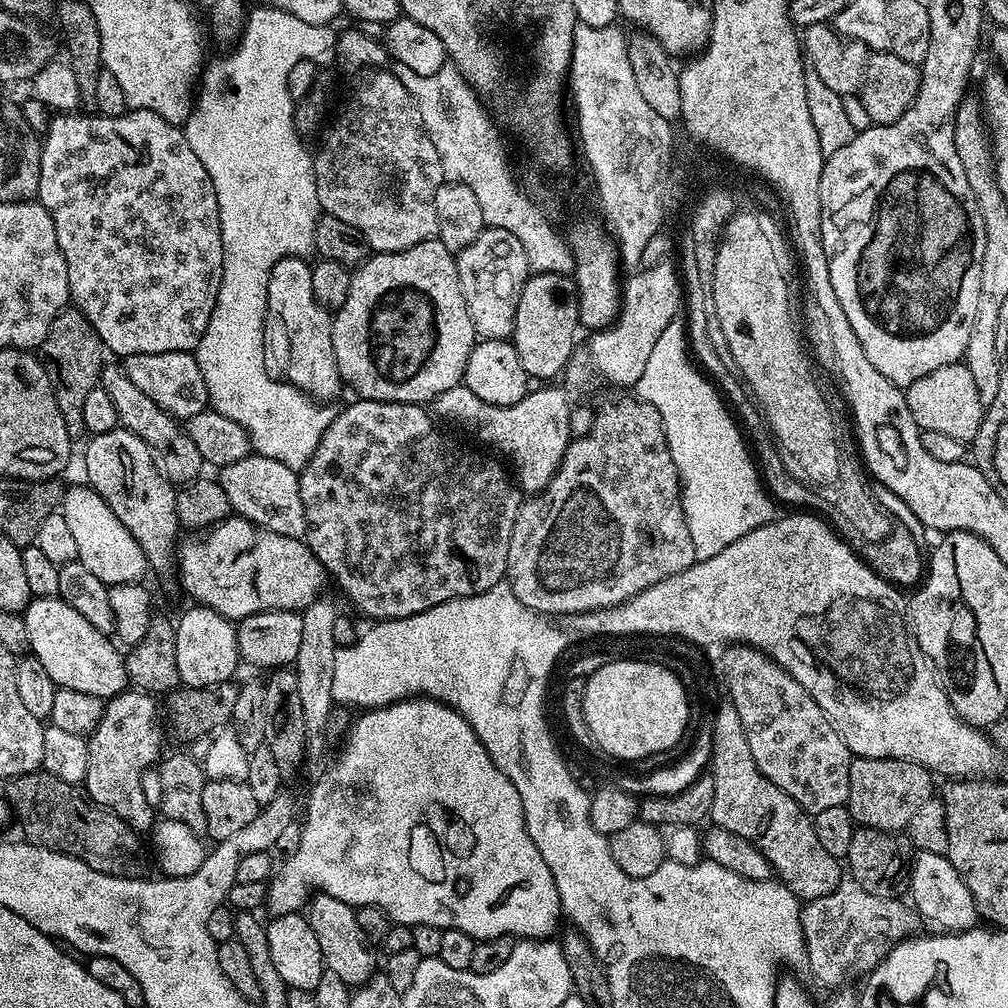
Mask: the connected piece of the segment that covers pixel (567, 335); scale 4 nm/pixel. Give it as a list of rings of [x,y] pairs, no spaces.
[[[553,272],[529,275],[518,298],[514,330],[510,337],[510,343],[518,354],[518,362],[522,362],[522,370],[526,370],[529,377],[536,379],[537,376],[540,382],[559,377],[577,347],[576,328],[580,327],[580,293],[576,291],[575,279]]]

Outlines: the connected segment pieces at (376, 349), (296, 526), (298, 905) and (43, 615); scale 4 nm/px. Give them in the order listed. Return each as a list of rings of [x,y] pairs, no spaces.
[[[438,238],[418,242],[418,246],[410,246],[401,252],[377,252],[369,255],[363,264],[352,272],[350,282],[350,294],[346,294],[346,302],[342,302],[340,308],[335,309],[332,316],[332,341],[334,342],[334,354],[338,362],[341,381],[348,384],[356,391],[357,397],[366,400],[389,400],[395,404],[419,404],[421,406],[435,401],[446,390],[457,387],[464,379],[466,362],[470,358],[473,346],[478,343],[478,337],[474,330],[474,322],[470,322],[470,314],[466,310],[466,302],[462,298],[462,290],[458,282],[458,270],[456,258],[453,252],[446,250]]]
[[[249,454],[219,469],[218,479],[222,490],[226,490],[226,498],[235,515],[244,517],[260,528],[274,530],[274,534],[300,538],[307,533],[297,469],[282,466],[282,462],[274,458]]]
[[[413,696],[406,700],[397,700],[391,704],[384,705],[383,708],[370,708],[359,713],[360,717],[352,724],[352,729],[348,732],[348,737],[344,740],[344,745],[340,748],[340,753],[332,760],[332,765],[317,778],[312,784],[312,789],[308,792],[308,805],[304,808],[304,825],[300,828],[300,841],[296,844],[296,849],[292,852],[292,857],[284,864],[284,869],[277,871],[271,877],[268,884],[268,899],[266,901],[267,911],[272,911],[273,917],[285,916],[291,912],[300,912],[310,898],[308,892],[308,884],[312,890],[319,890],[330,894],[334,898],[338,898],[342,902],[353,906],[361,904],[373,904],[374,907],[380,908],[388,916],[389,921],[397,924],[425,924],[426,926],[434,926],[441,930],[445,928],[453,928],[454,930],[462,930],[466,934],[470,934],[476,941],[489,940],[495,936],[510,936],[513,938],[548,938],[553,935],[552,931],[556,928],[556,919],[561,919],[562,909],[560,907],[560,899],[558,898],[558,890],[554,878],[550,874],[550,868],[546,866],[546,862],[542,862],[542,854],[538,854],[538,846],[534,846],[534,842],[528,833],[528,827],[524,824],[524,807],[522,806],[522,798],[518,798],[518,790],[514,790],[514,782],[510,782],[510,778],[506,778],[506,774],[502,774],[502,770],[498,770],[496,763],[490,758],[490,754],[486,750],[486,746],[478,738],[478,734],[468,725],[468,720],[461,712],[451,708],[448,704],[443,704],[440,700],[433,700],[426,696]]]
[[[55,596],[33,598],[22,615],[31,655],[42,662],[43,669],[56,686],[82,690],[82,694],[101,698],[117,696],[129,687],[125,657],[119,652],[121,649],[105,633],[94,630],[94,626],[90,626],[74,606]]]

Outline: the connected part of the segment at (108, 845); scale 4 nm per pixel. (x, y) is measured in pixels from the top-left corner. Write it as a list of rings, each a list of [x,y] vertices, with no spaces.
[[[43,770],[11,777],[5,784],[4,798],[15,819],[17,816],[27,843],[78,858],[107,876],[141,879],[147,875],[148,850],[139,833],[125,820],[94,803],[86,788],[66,783]]]

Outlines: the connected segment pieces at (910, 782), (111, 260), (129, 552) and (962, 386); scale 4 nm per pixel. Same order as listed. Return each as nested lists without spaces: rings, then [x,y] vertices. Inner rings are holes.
[[[857,756],[850,766],[848,813],[857,825],[865,828],[903,833],[922,802],[933,799],[932,780],[933,773],[914,762]]]
[[[141,108],[129,110],[122,116],[80,116],[81,114],[56,114],[48,124],[48,133],[43,133],[40,146],[40,191],[38,203],[52,215],[54,222],[54,234],[58,234],[58,246],[62,250],[62,258],[66,258],[66,274],[68,275],[68,294],[71,303],[79,308],[80,312],[88,319],[90,326],[98,334],[100,343],[104,345],[109,353],[117,352],[120,358],[133,356],[134,354],[166,354],[167,352],[192,352],[198,346],[202,334],[206,334],[206,326],[210,322],[210,314],[214,314],[214,302],[218,298],[218,290],[222,286],[222,230],[220,229],[220,215],[218,214],[218,198],[214,194],[214,182],[210,182],[210,174],[206,174],[206,166],[190,150],[190,142],[184,137],[183,127],[166,122],[166,118],[158,118],[150,110]]]
[[[90,486],[84,488],[69,487],[64,493],[62,513],[70,526],[71,537],[77,546],[77,560],[95,574],[103,584],[134,584],[141,579],[143,572],[149,571],[148,559],[142,554],[142,546],[118,522],[114,510],[106,506],[106,502]]]
[[[963,362],[938,366],[938,370],[930,370],[930,374],[907,385],[904,401],[921,430],[963,442],[971,442],[978,434],[986,411],[982,398],[978,398],[978,386],[974,386],[974,378]]]

